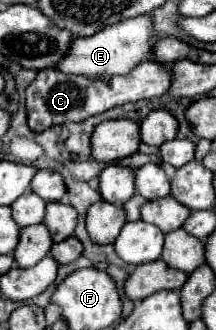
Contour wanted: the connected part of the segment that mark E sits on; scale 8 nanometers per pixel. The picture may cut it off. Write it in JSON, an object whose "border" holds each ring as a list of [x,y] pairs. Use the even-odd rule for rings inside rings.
{"border":[[[139,16],[123,20],[115,26],[107,26],[99,34],[89,38],[75,38],[71,40],[71,50],[67,50],[67,58],[59,62],[59,70],[69,74],[83,74],[87,78],[111,78],[115,74],[129,74],[139,62],[151,58],[151,16]]]}

